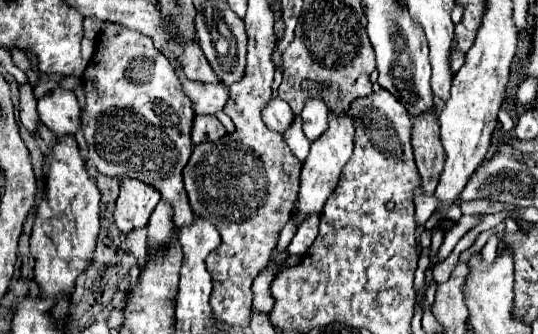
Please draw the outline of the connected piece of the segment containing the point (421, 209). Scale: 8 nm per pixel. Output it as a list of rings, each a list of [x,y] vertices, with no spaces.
[[[420,188],[416,190],[414,194],[414,200],[416,200],[416,214],[414,214],[414,220],[416,220],[416,226],[418,228],[424,228],[426,220],[432,216],[434,212],[434,196],[424,196],[420,192]]]

